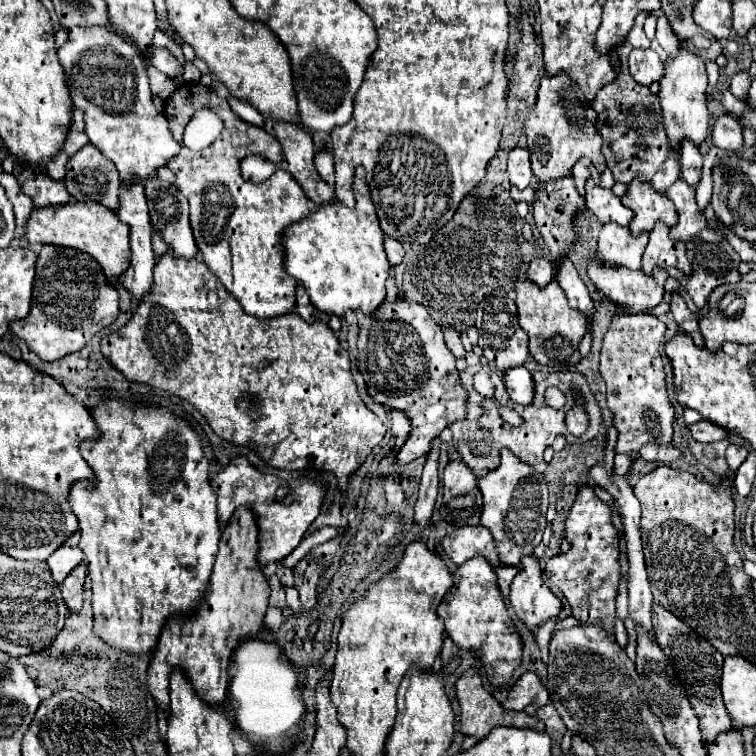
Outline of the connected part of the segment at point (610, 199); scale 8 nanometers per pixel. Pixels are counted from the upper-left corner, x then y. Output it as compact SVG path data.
M594 186L584 196L584 200L600 224L616 222L618 226L628 226L630 220L634 218L634 212L630 212L630 208L626 208L622 204L622 200L618 196L614 196L612 190L604 190L600 186Z

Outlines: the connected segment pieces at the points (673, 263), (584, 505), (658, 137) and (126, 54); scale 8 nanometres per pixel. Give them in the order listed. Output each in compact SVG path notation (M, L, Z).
M658 222L650 232L650 242L642 258L642 270L652 274L654 268L678 268L690 276L692 266L686 256L686 246L682 242L674 242L668 232L670 230L662 222Z
M584 486L576 502L566 518L564 538L570 542L570 550L566 554L552 556L546 566L544 574L548 576L550 584L560 588L564 596L568 598L574 618L584 620L588 624L602 624L602 628L614 638L614 600L618 592L620 582L620 564L618 564L618 540L616 540L616 528L610 524L610 508L598 496L590 486Z
M626 42L618 50L620 74L612 84L602 88L592 102L592 108L598 112L598 130L604 138L602 154L606 156L608 168L614 174L616 182L630 184L630 180L650 182L654 172L670 154L668 138L662 128L662 112L658 96L652 94L646 86L638 84L628 72L628 54L632 46Z
M78 26L68 32L66 44L58 48L58 60L64 68L74 106L86 112L84 118L86 118L86 134L90 138L90 144L94 144L106 158L114 162L114 166L120 172L120 180L126 186L136 182L146 184L148 180L156 178L156 170L160 166L166 166L168 160L176 156L182 146L172 138L166 116L158 112L156 106L152 104L152 92L148 88L148 76L146 76L146 60L138 54L138 50L130 46L116 32L110 32L108 28Z

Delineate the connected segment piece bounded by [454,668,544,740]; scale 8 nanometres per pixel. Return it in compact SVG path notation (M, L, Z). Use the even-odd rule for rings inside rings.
M474 668L466 670L454 684L456 688L456 698L458 698L458 704L460 704L460 732L464 736L476 736L478 740L486 738L486 734L496 728L496 726L510 726L510 728L530 728L530 730L538 730L538 732L544 732L544 724L538 720L538 718L532 718L532 716L526 716L524 712L510 712L510 710L504 710L490 692L484 690L482 682L480 682L480 676Z

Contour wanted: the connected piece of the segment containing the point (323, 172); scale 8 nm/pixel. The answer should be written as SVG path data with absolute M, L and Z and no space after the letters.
M320 150L316 154L316 158L314 158L314 164L316 164L316 170L322 176L322 180L328 186L334 186L334 162L332 162L332 154L326 152L326 150Z

